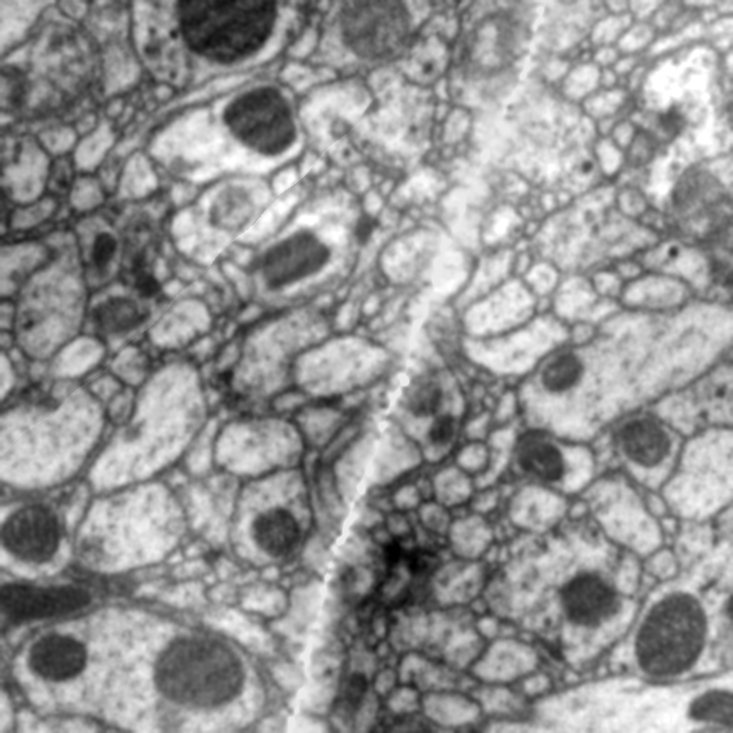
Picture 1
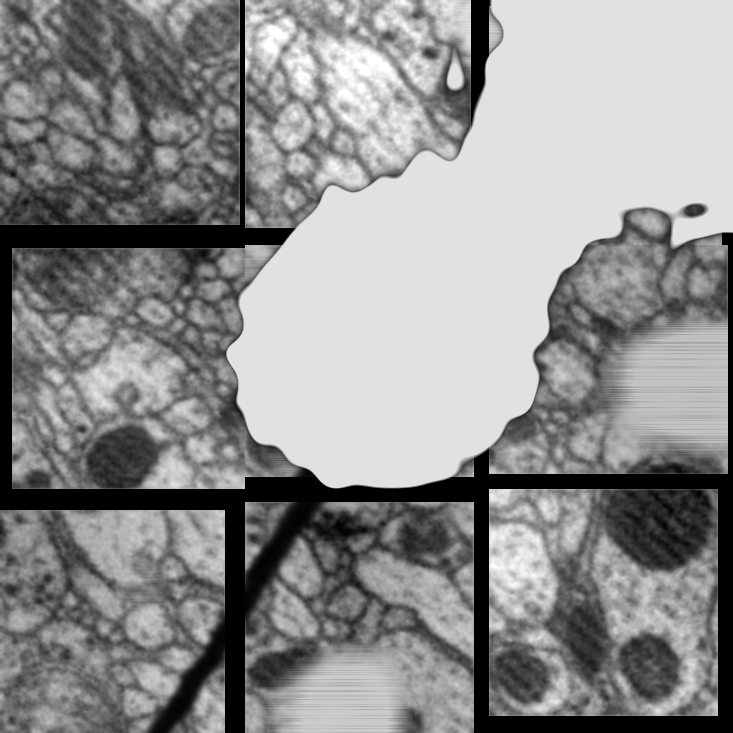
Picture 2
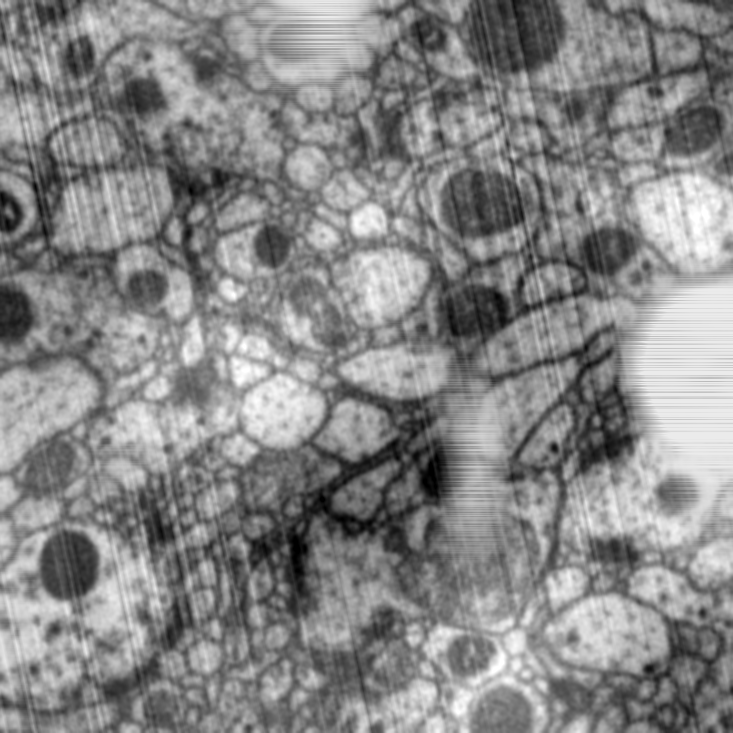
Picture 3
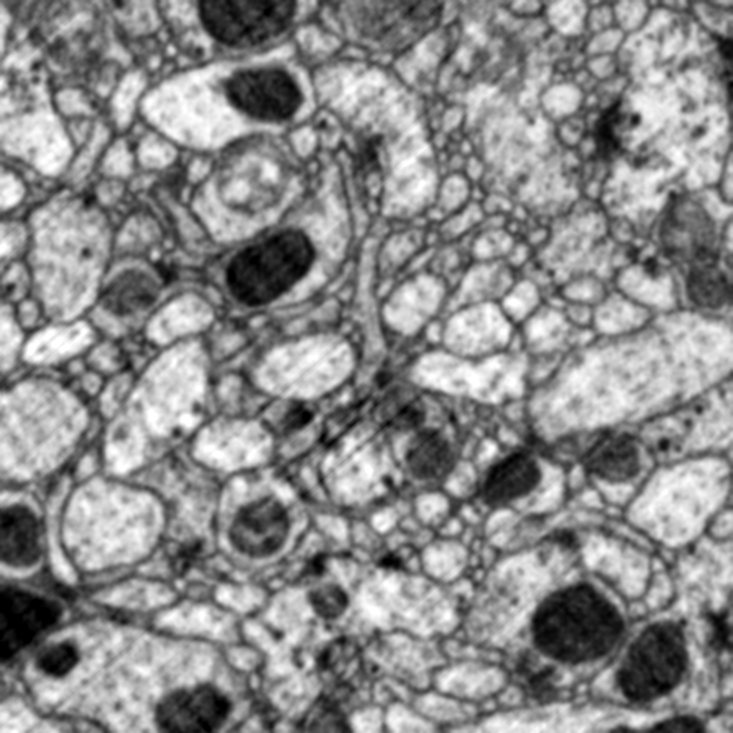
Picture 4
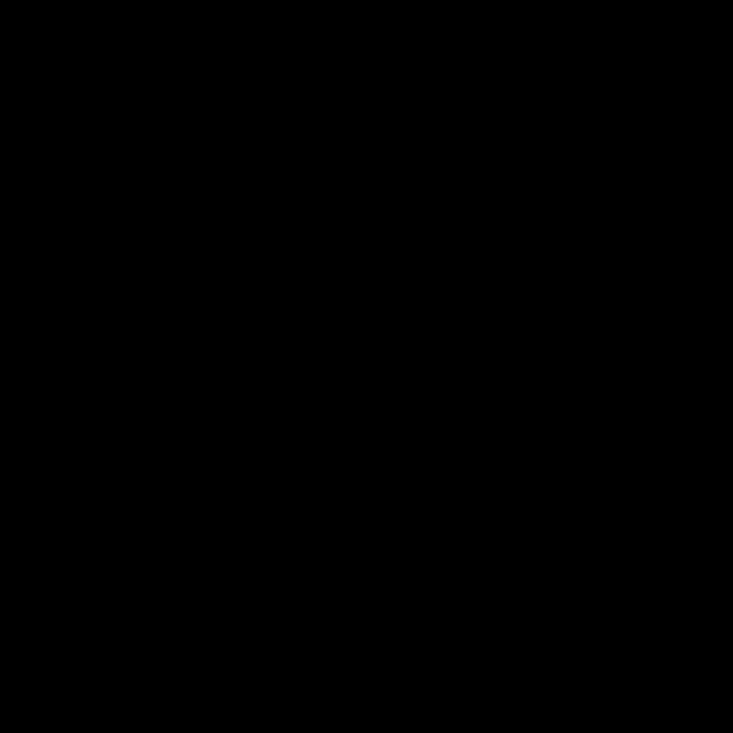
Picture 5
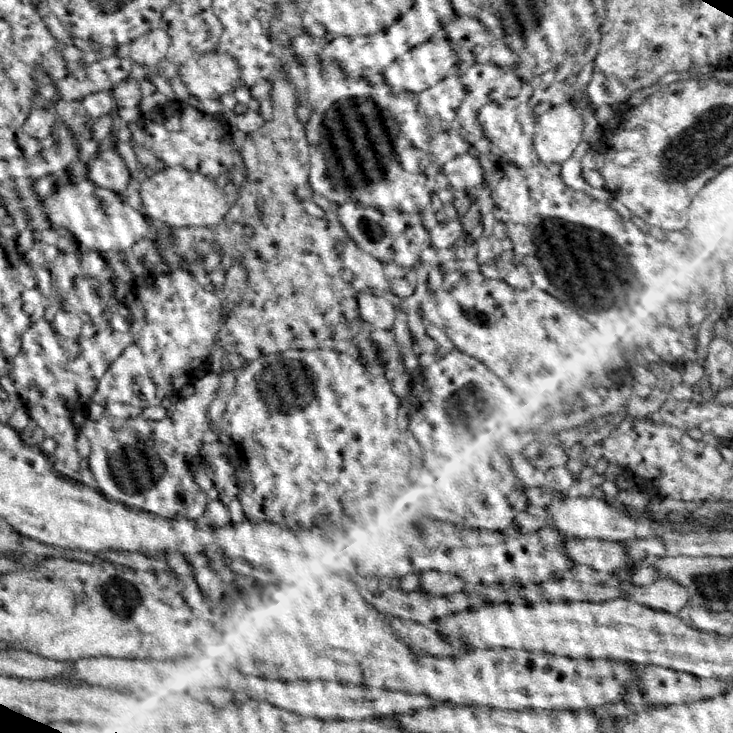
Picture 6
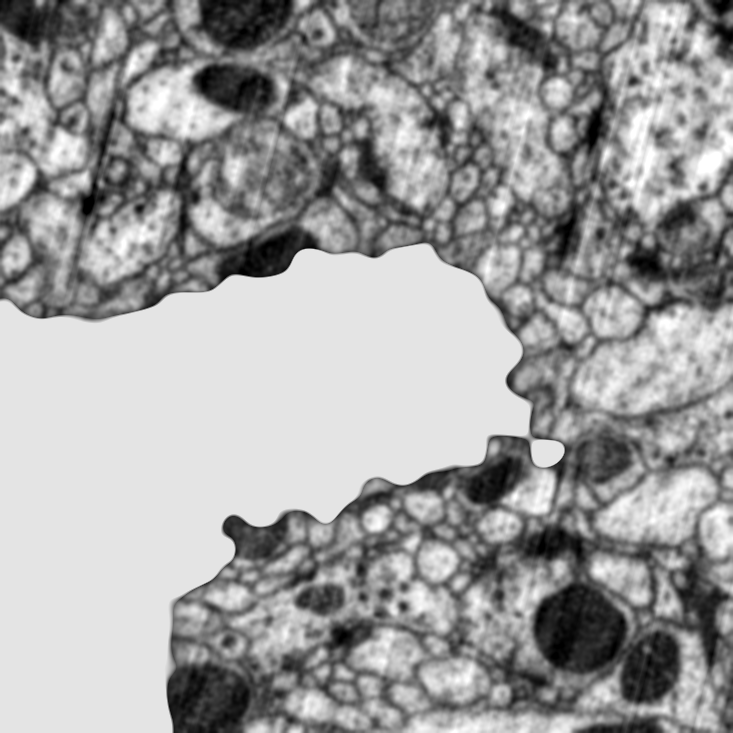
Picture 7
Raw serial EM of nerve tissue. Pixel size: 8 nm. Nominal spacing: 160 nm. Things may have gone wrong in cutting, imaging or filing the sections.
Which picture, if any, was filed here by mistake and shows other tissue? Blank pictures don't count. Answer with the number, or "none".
6

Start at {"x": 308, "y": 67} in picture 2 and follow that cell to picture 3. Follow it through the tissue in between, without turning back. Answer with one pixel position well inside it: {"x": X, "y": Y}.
{"x": 160, "y": 435}

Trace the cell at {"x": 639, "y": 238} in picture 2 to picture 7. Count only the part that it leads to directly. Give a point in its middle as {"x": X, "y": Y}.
{"x": 389, "y": 652}

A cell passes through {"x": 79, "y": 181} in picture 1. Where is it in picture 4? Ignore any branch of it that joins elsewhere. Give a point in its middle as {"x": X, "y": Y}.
{"x": 120, "y": 162}

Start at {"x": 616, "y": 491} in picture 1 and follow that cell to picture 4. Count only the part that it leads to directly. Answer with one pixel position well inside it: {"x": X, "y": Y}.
{"x": 625, "y": 566}

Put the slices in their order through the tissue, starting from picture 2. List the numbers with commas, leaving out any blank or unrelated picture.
2, 1, 4, 7, 3

